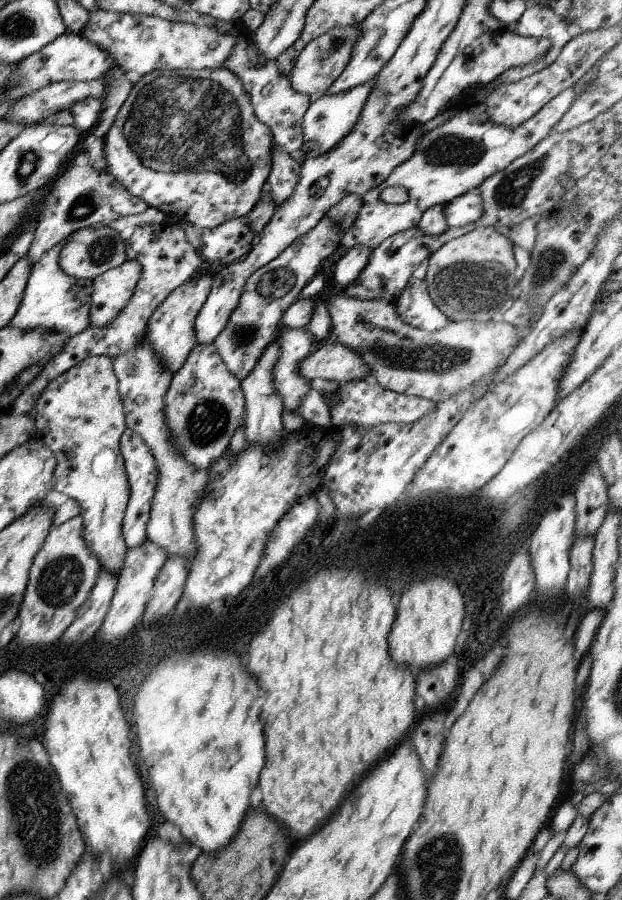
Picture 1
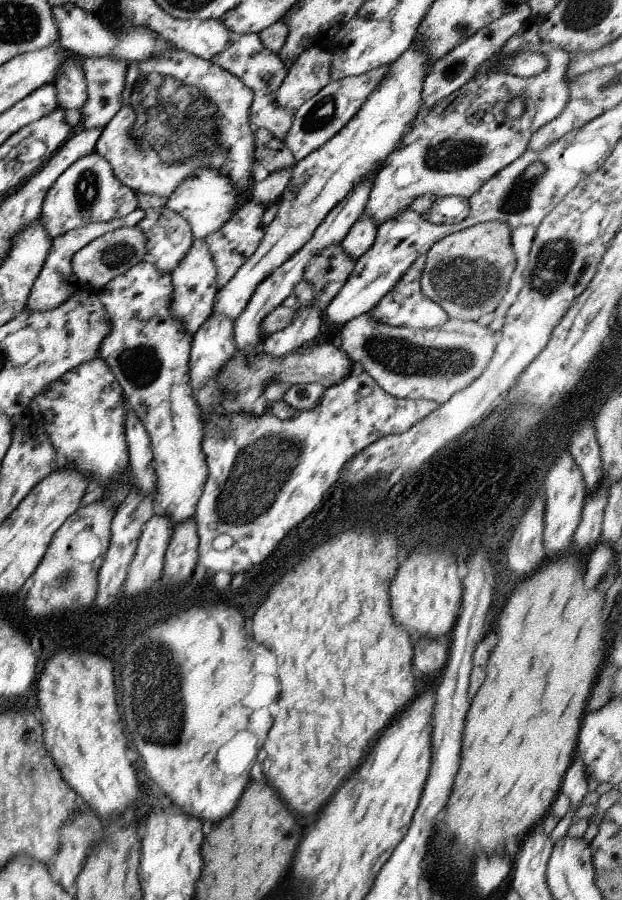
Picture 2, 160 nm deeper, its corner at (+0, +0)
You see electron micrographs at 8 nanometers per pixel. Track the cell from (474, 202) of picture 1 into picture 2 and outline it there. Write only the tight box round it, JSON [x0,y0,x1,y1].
[425,195,468,226]

